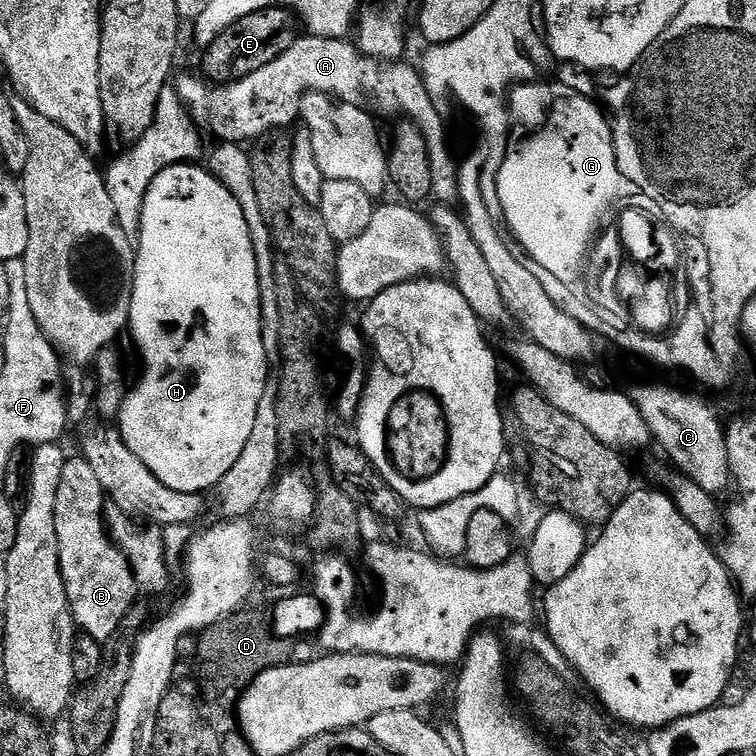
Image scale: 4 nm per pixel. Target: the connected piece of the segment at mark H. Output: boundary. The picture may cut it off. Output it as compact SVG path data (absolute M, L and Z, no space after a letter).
M199 163L191 164L175 164L166 170L162 170L158 174L158 178L154 178L154 182L150 182L150 190L146 190L146 202L142 206L142 226L140 227L140 235L138 243L135 245L136 265L134 266L134 282L132 283L132 301L130 302L130 314L128 315L127 331L132 332L132 340L136 343L136 348L140 351L140 360L144 363L144 369L140 372L140 377L136 380L136 385L131 385L130 391L124 397L124 405L120 407L120 415L118 417L118 431L120 436L126 442L126 446L130 446L130 450L134 450L134 454L138 454L138 458L142 458L142 462L146 466L146 470L150 470L150 474L154 474L154 478L158 478L158 482L162 482L166 486L170 486L170 490L178 490L179 492L195 492L197 494L207 493L207 488L215 489L219 485L220 480L226 474L226 470L230 470L230 466L234 466L234 462L238 462L238 454L242 454L246 441L250 438L250 433L254 431L254 418L258 418L258 410L265 403L264 391L268 388L268 358L270 352L264 348L262 338L262 302L259 298L259 276L258 262L256 261L255 246L251 240L250 226L247 225L246 215L243 214L242 206L238 204L238 199L234 194L218 180L212 176L207 167L201 166Z

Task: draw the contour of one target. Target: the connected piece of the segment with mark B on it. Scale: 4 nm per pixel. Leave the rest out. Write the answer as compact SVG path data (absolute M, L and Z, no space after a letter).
M83 458L65 459L62 466L62 482L58 482L58 499L54 505L54 530L58 530L58 558L62 570L62 582L66 582L66 598L81 633L95 640L107 642L121 631L124 619L137 603L138 589L130 562L112 542L106 527L104 506L106 497L102 482L94 475L90 462Z

